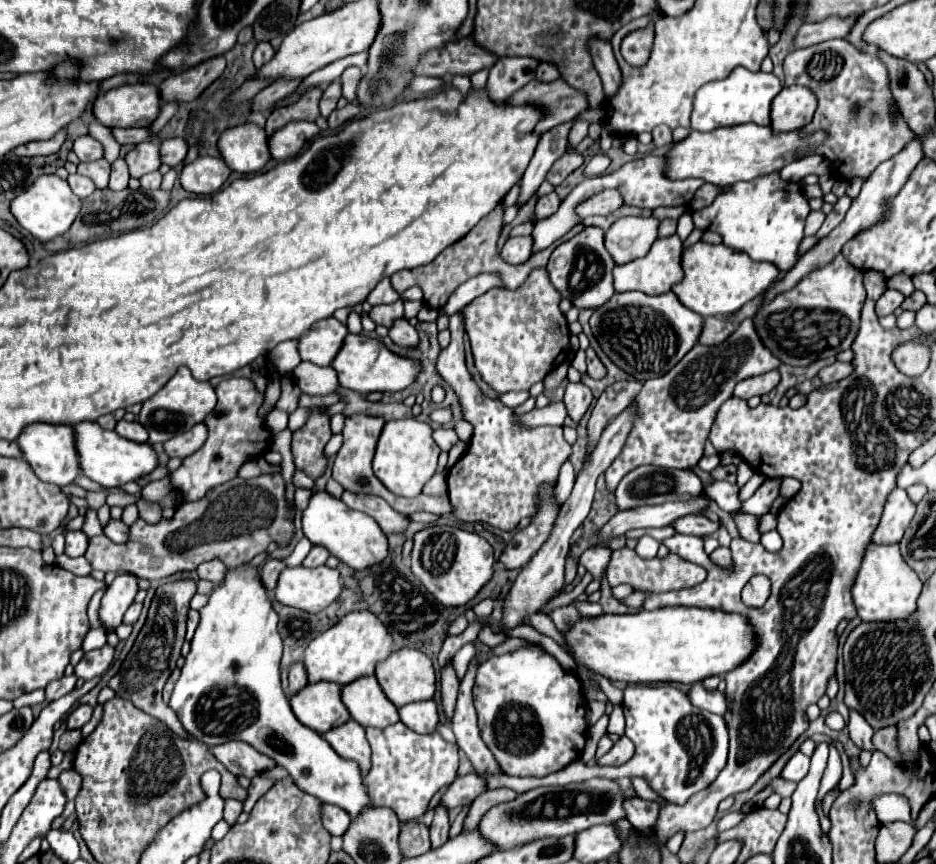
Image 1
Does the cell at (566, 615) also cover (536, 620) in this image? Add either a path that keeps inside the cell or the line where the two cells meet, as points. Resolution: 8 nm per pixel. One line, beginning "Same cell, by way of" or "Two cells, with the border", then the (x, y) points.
Two cells, with the border (549, 615), (550, 618), (552, 618), (552, 620), (554, 621), (556, 628), (558, 628), (558, 630), (561, 633), (563, 633)

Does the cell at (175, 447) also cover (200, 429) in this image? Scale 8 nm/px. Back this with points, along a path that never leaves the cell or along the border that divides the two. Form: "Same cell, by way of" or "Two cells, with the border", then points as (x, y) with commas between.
Same cell, by way of (188, 446)

